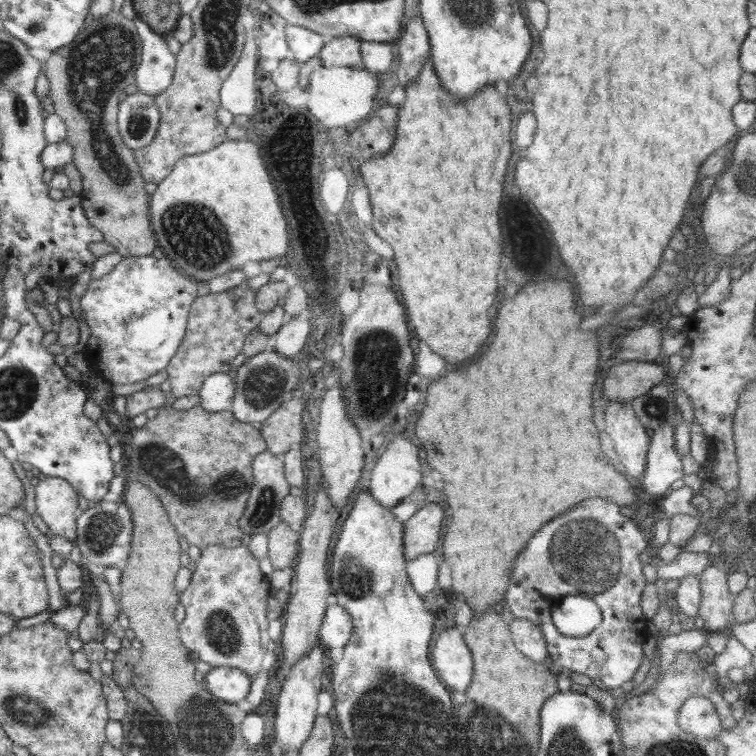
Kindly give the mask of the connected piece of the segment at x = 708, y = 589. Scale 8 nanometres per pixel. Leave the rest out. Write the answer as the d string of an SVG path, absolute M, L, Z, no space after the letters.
M716 562L700 574L701 602L699 616L705 621L705 631L728 631L733 619L733 595L729 591L726 572Z

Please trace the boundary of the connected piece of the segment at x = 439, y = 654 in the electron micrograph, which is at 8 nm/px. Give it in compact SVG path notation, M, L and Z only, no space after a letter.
M448 628L434 641L432 666L448 688L456 692L468 690L472 682L472 654L456 628Z

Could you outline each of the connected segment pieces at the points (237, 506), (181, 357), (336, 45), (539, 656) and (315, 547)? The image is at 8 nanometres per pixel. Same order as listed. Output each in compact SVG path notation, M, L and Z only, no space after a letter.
M200 405L189 408L188 410L176 410L172 407L161 408L157 417L148 420L141 428L136 427L130 432L130 441L124 444L124 455L128 458L125 476L128 482L138 481L145 484L152 492L154 492L154 484L160 486L160 492L155 492L158 495L158 500L161 500L162 506L167 510L170 522L176 529L180 537L186 539L188 545L197 546L199 549L206 549L206 546L221 545L225 548L233 548L242 545L242 537L246 534L241 531L238 526L242 513L245 511L249 494L251 493L251 484L255 482L253 477L253 461L257 454L267 450L267 444L261 431L254 429L250 423L240 422L233 417L231 410L222 412L208 412Z
M248 278L228 291L197 296L191 304L187 320L187 331L178 352L165 368L170 380L170 395L197 395L202 383L216 373L232 372L232 361L243 353L243 346L251 330L257 328L265 313L255 305L256 292L250 289Z
M338 36L327 38L319 52L324 67L354 68L362 65L361 44L359 38L353 36Z
M514 619L509 624L511 637L516 648L528 659L542 663L548 658L547 642L540 630L532 621Z
M317 489L318 498L316 506L312 512L305 518L304 531L301 533L299 542L299 555L293 565L292 572L293 589L290 597L284 605L286 609L286 619L282 629L282 650L279 651L284 660L284 666L296 664L311 648L320 644L319 630L325 618L327 610L326 598L331 593L328 576L328 551L330 550L330 536L334 532L334 525L340 515L337 508L332 506L327 492L323 489Z

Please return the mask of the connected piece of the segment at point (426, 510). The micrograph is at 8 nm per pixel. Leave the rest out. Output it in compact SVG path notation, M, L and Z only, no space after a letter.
M424 496L426 504L403 524L404 557L407 560L434 553L437 548L444 512L438 504L432 504L430 498Z

